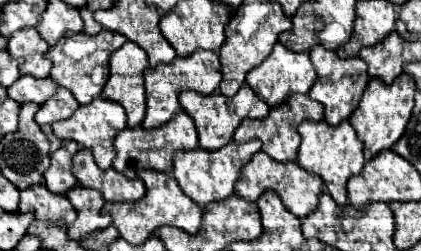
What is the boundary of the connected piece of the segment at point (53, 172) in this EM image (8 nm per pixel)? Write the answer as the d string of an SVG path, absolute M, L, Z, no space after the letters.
M64 142L54 154L52 154L52 164L44 172L46 188L54 194L66 194L70 188L78 184L76 176L72 174L72 158L78 152L76 142Z

